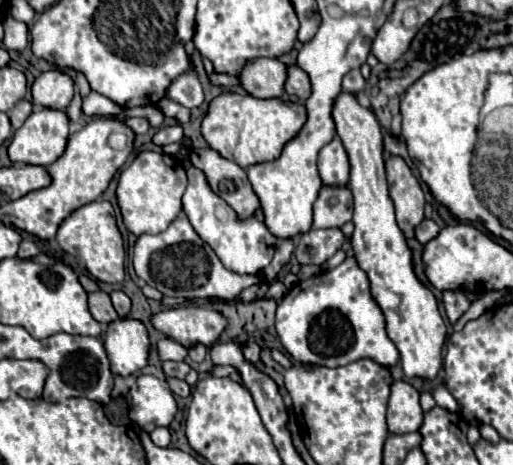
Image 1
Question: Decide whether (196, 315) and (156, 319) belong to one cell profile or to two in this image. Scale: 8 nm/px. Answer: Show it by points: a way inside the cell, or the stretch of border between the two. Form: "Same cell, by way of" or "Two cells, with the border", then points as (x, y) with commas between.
Same cell, by way of (176, 317)

